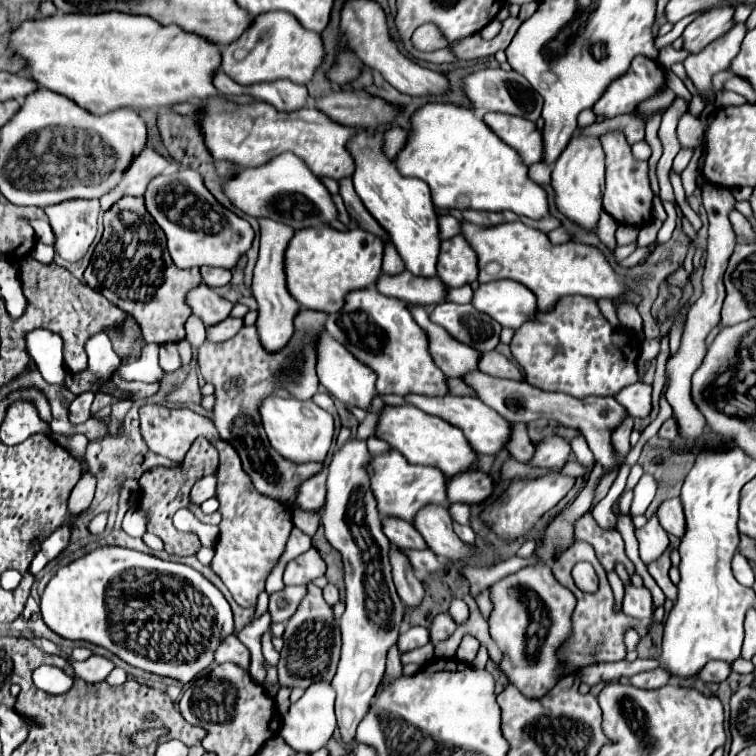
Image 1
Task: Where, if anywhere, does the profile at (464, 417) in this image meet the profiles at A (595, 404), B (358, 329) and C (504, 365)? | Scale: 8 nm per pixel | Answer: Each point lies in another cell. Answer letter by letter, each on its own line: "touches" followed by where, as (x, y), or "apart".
A: touches (492, 409)
B: touches (426, 395)
C: apart

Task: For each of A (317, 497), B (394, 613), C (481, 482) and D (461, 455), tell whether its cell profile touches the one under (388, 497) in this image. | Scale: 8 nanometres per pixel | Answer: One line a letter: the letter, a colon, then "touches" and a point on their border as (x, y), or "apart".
A: apart
B: touches (370, 487)
C: touches (445, 491)
D: touches (418, 464)

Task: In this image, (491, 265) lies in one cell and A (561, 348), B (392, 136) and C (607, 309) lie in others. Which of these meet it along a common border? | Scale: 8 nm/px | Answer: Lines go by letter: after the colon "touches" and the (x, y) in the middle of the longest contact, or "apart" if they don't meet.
A: touches (568, 296)
B: apart
C: touches (606, 297)

